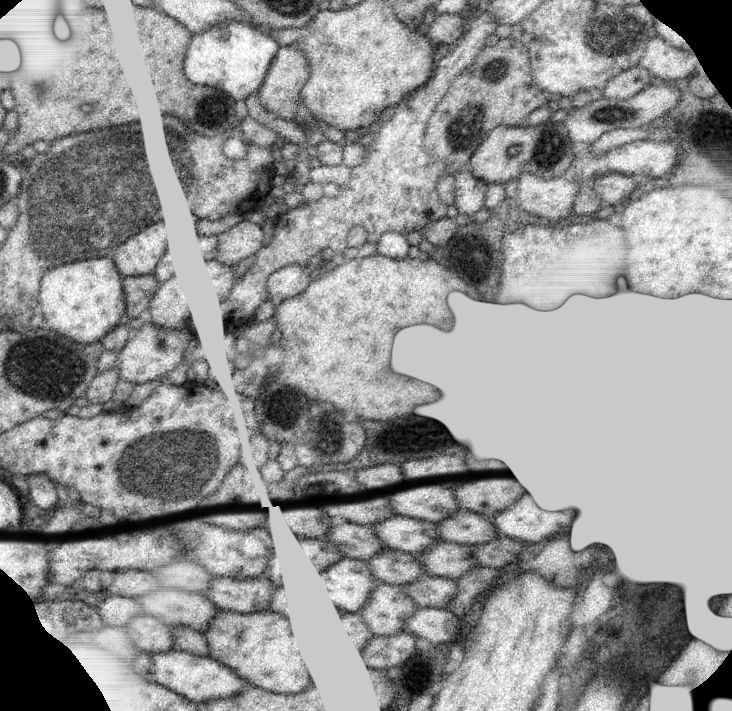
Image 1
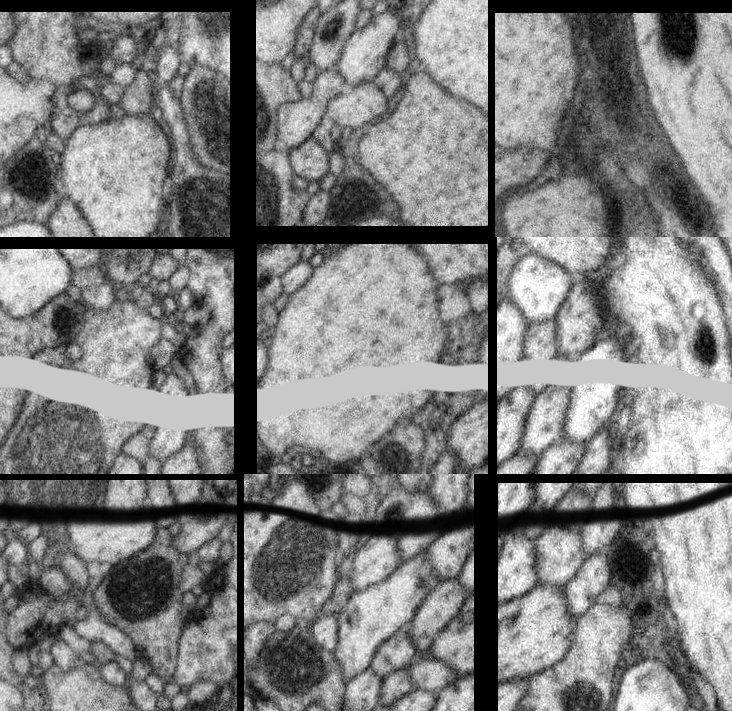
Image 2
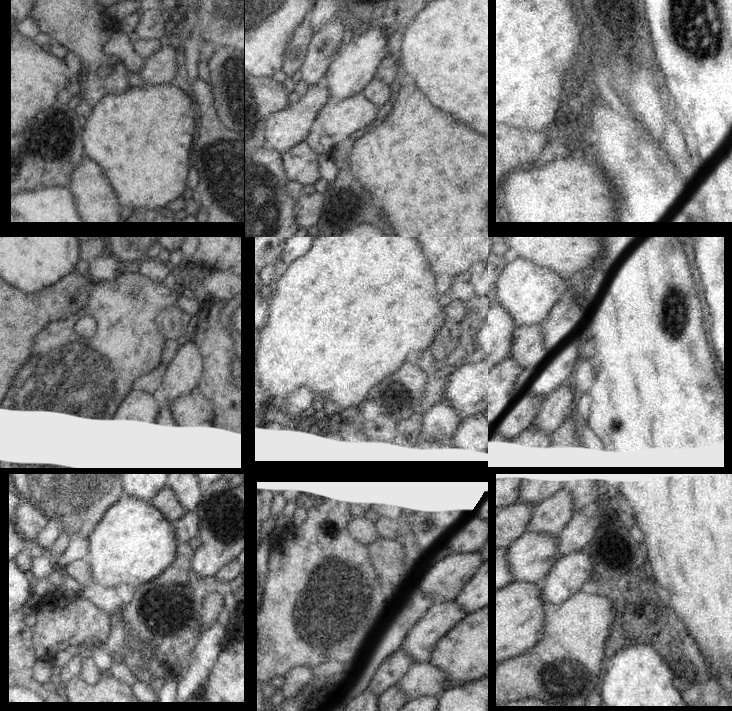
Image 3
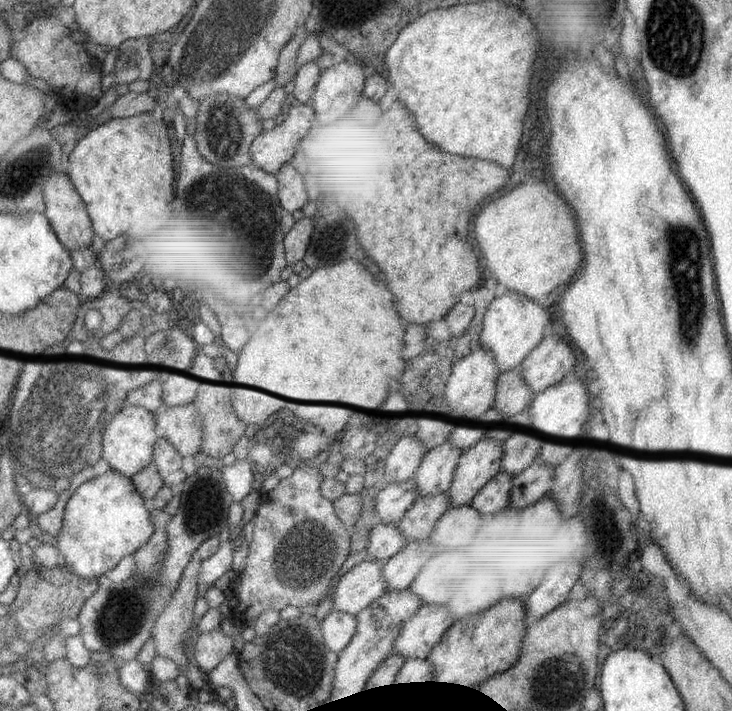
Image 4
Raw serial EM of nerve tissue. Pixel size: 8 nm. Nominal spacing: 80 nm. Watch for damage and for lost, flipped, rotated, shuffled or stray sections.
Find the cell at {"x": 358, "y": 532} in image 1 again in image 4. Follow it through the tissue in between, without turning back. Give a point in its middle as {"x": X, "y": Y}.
{"x": 455, "y": 529}

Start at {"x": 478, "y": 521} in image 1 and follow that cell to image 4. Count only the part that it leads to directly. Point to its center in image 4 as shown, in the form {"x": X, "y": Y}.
{"x": 522, "y": 448}

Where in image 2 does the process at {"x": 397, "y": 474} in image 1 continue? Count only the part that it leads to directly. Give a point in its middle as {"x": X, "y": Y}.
{"x": 416, "y": 474}

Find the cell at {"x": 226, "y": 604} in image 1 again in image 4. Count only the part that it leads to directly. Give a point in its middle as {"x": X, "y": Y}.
{"x": 417, "y": 636}

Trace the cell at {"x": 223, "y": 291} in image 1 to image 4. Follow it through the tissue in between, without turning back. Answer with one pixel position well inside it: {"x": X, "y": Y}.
{"x": 180, "y": 426}

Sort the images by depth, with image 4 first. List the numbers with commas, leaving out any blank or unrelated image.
4, 3, 2, 1

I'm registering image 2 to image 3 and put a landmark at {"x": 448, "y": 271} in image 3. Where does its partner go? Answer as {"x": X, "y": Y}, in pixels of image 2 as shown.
{"x": 442, "y": 288}

